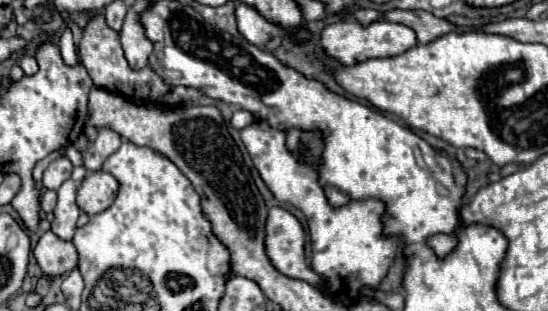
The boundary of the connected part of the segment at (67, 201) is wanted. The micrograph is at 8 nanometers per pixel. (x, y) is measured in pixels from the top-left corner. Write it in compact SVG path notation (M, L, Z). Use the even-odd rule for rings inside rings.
M67 179L67 183L63 183L57 191L59 199L57 199L57 207L53 211L55 221L51 223L51 231L63 241L71 241L73 233L77 229L79 207L75 203L75 193L77 193L77 187L71 179Z

